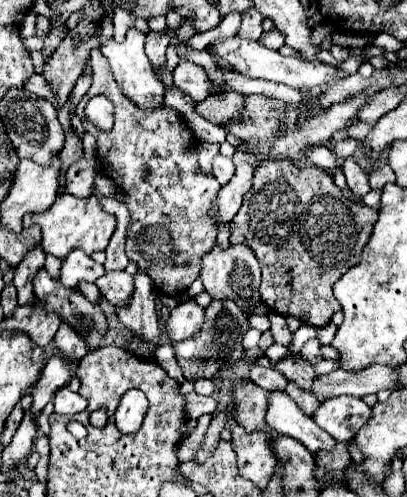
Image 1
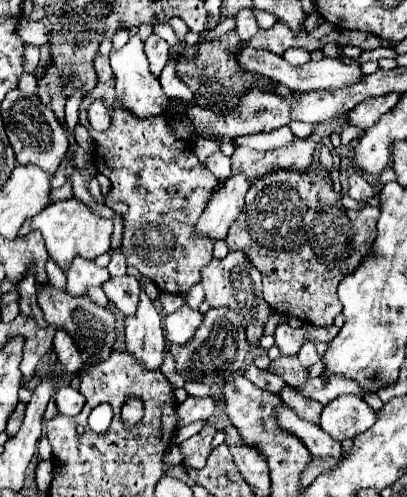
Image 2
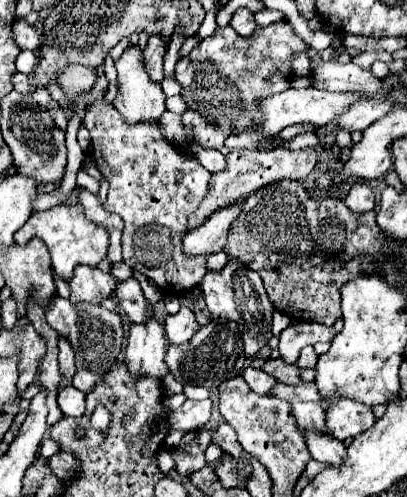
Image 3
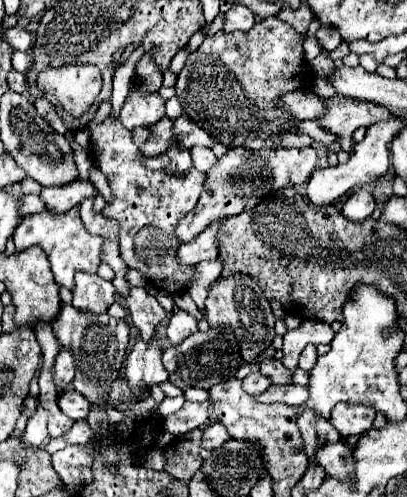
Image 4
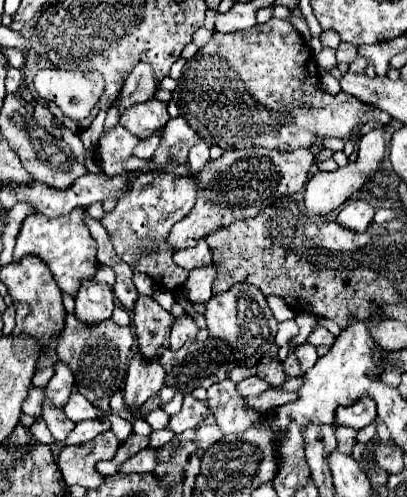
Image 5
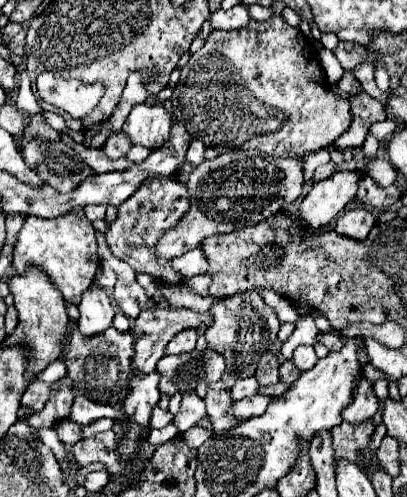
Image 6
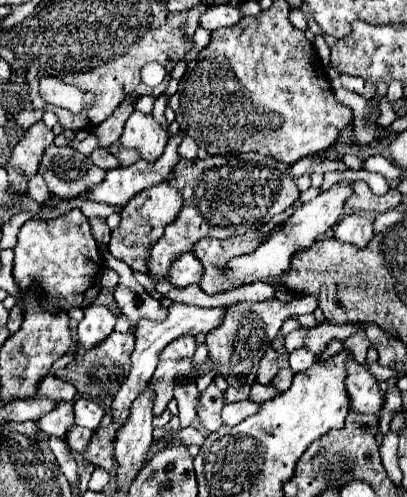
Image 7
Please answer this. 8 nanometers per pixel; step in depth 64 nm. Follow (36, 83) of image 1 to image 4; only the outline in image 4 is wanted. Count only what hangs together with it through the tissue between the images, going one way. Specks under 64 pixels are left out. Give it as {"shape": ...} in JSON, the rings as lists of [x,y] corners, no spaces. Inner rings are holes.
{"shape":[[[12,70],[7,77],[7,83],[11,90],[16,92],[24,92],[26,90],[26,76],[16,70]]]}

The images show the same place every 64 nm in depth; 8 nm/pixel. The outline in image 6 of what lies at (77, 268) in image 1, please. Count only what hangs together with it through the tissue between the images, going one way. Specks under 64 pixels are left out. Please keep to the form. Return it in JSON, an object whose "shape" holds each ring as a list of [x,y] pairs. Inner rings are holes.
{"shape":[[[88,288],[88,292],[84,292],[82,296],[78,310],[80,310],[78,332],[84,338],[102,334],[106,328],[112,326],[112,318],[116,314],[110,296],[104,288]]]}

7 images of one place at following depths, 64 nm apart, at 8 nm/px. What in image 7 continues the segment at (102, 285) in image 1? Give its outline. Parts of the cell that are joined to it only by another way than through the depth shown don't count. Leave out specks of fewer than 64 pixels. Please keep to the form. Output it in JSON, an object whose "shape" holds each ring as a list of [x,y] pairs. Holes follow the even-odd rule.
{"shape":[[[172,304],[168,308],[168,318],[164,322],[152,322],[152,320],[140,320],[140,324],[136,324],[136,348],[132,352],[132,368],[128,378],[124,380],[124,384],[120,386],[120,390],[116,392],[114,400],[112,400],[112,420],[118,426],[124,426],[128,422],[130,416],[130,408],[132,402],[146,390],[152,372],[156,370],[158,364],[158,354],[160,350],[170,344],[172,340],[180,338],[180,336],[196,336],[196,334],[208,334],[210,330],[218,328],[224,320],[224,306],[216,306],[216,308],[200,308],[200,306],[190,306],[190,304]]]}

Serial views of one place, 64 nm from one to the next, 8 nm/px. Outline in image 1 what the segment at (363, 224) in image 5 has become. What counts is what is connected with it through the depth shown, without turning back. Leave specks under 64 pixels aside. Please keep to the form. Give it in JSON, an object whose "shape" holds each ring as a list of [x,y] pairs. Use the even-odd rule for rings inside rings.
{"shape":[[[346,158],[346,160],[344,160],[342,170],[344,170],[346,182],[348,182],[352,194],[356,194],[356,198],[362,198],[362,196],[366,196],[366,194],[370,192],[368,176],[364,174],[364,170],[362,170],[352,158]]]}

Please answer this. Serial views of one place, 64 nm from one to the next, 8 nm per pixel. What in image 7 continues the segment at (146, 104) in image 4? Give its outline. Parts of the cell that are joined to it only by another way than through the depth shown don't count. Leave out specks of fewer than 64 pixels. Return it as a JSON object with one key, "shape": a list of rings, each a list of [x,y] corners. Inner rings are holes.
{"shape":[[[132,112],[132,116],[126,120],[124,134],[120,136],[120,144],[124,148],[136,150],[146,162],[156,162],[164,152],[166,142],[168,132],[158,126],[152,114],[142,112]]]}

